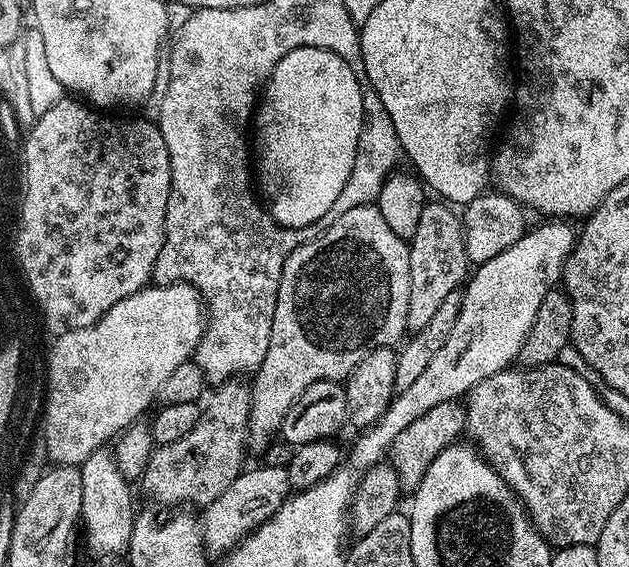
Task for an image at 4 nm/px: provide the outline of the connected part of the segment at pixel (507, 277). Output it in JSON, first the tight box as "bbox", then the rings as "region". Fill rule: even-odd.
{"bbox":[352,217,578,473],"region":[[[556,217],[525,230],[524,236],[514,241],[510,249],[504,249],[502,253],[498,253],[498,257],[490,257],[490,261],[479,264],[471,272],[462,291],[460,312],[454,321],[454,329],[450,329],[450,337],[446,337],[446,345],[438,349],[438,353],[434,355],[426,370],[420,374],[418,381],[414,381],[414,385],[398,392],[379,423],[365,430],[361,434],[364,436],[353,445],[352,463],[357,467],[357,472],[363,473],[375,463],[381,462],[391,452],[394,437],[398,437],[402,429],[410,429],[411,423],[417,417],[422,417],[422,413],[434,409],[434,405],[463,400],[468,392],[474,390],[482,381],[486,381],[486,377],[499,371],[509,370],[519,360],[522,345],[538,317],[538,309],[546,293],[561,282],[564,267],[576,247],[578,231],[568,223],[571,222]]]}

